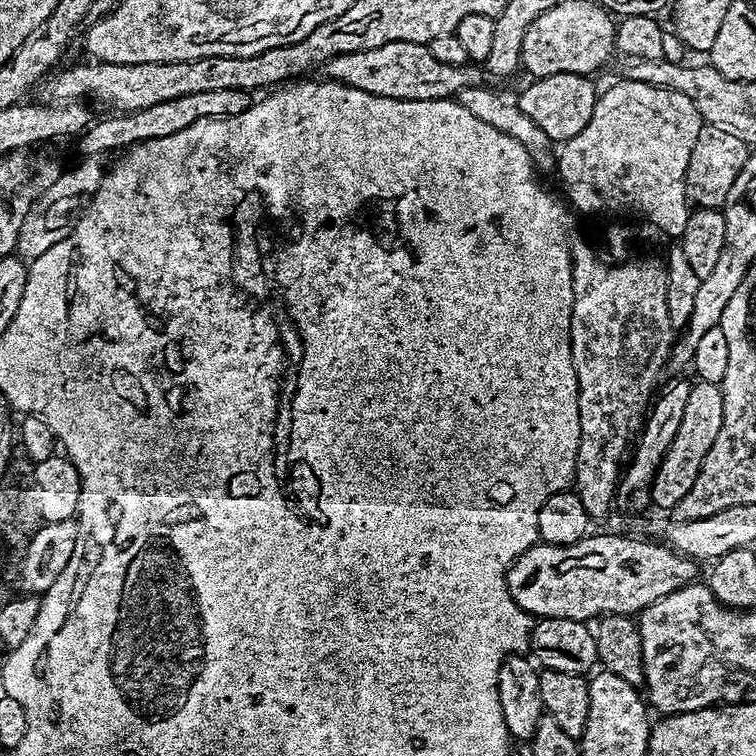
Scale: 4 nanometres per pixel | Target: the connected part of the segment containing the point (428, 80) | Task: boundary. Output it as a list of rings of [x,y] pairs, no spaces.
[[[386,42],[386,46],[378,46],[365,52],[342,54],[323,65],[322,72],[329,80],[336,80],[340,84],[349,84],[350,87],[363,92],[395,100],[451,100],[459,97],[462,89],[479,88],[486,80],[485,69],[479,63],[469,62],[462,66],[450,66],[450,62],[442,62],[434,54],[430,54],[426,44],[418,42]]]

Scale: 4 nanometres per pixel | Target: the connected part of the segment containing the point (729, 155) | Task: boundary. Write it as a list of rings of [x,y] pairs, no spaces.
[[[705,123],[694,142],[688,163],[688,190],[691,199],[702,208],[727,209],[737,195],[749,151],[749,145],[735,132],[721,125]]]

